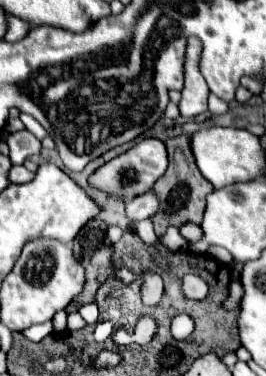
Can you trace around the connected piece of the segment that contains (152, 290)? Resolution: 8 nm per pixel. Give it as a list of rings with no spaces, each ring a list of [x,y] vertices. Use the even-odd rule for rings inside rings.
[[[144,269],[140,273],[140,279],[142,279],[142,287],[140,287],[142,301],[144,301],[144,305],[154,307],[163,296],[164,282],[160,275],[154,271],[148,271],[148,269]]]

